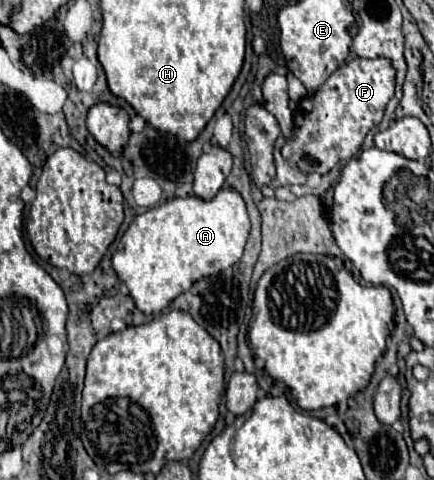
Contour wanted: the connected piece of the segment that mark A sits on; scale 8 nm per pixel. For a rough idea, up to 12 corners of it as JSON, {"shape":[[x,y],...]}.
{"shape":[[240,193],[138,215],[112,257],[144,315],[242,257]]}

